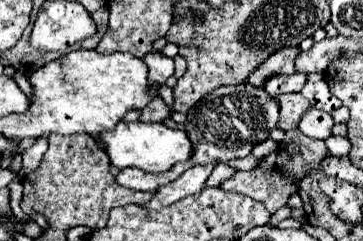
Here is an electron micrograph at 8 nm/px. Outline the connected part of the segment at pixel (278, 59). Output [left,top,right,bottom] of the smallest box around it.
[245,48,299,88]

